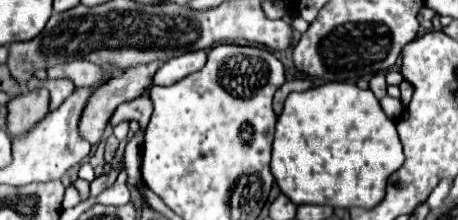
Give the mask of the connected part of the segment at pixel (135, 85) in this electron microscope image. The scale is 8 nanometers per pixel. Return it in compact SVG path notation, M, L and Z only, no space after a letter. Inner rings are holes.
M160 60L140 64L138 68L128 68L120 76L114 76L104 86L100 86L92 94L92 98L88 100L82 112L80 134L88 142L100 142L102 132L110 116L114 114L116 106L142 96L150 88L152 76L156 74L158 68L160 68Z

